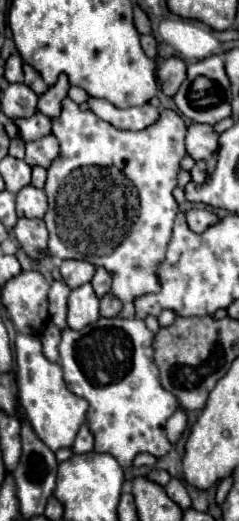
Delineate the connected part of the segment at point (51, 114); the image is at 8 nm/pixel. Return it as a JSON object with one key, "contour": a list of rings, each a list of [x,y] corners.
{"contour":[[[64,74],[58,76],[56,84],[48,88],[48,92],[44,92],[40,98],[38,98],[38,110],[42,114],[46,114],[48,118],[56,118],[62,110],[62,100],[66,98],[68,94],[68,88],[70,88],[70,82]]]}

